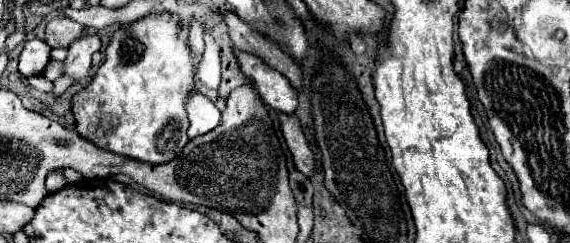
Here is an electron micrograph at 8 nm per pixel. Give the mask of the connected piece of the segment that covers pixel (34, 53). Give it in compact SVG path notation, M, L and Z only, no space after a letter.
M43 39L27 41L21 57L19 57L19 73L25 77L41 75L49 63L51 47Z

